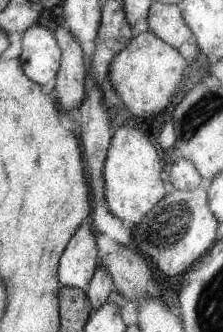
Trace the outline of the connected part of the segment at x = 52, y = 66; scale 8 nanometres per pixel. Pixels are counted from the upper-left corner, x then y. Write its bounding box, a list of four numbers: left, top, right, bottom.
[17,24,63,86]

